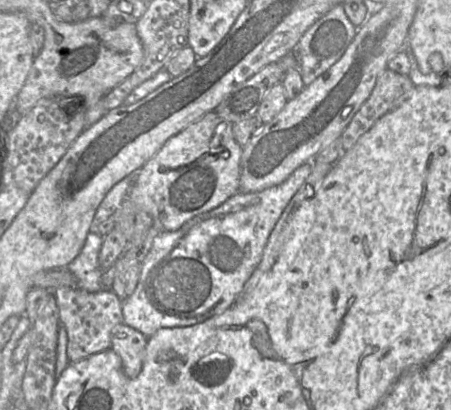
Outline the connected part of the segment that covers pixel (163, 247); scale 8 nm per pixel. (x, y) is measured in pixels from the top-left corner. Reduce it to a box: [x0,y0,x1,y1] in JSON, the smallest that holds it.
[122,162,311,337]

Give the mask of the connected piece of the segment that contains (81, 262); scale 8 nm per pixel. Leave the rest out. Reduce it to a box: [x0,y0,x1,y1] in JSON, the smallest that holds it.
[68,231,105,293]

